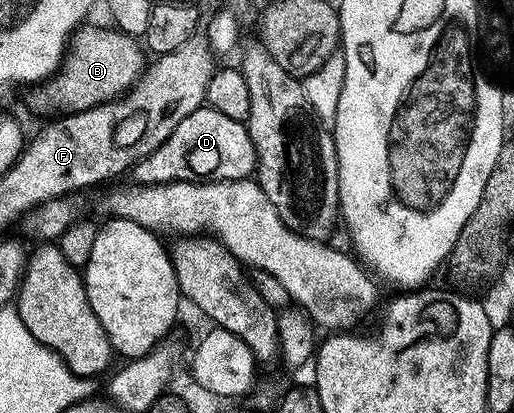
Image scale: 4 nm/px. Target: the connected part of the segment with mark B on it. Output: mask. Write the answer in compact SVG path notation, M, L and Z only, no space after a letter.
M90 22L78 25L66 47L66 53L48 83L45 92L29 96L29 108L39 115L68 114L91 110L94 106L123 96L136 83L147 66L142 45L117 28L103 28Z

